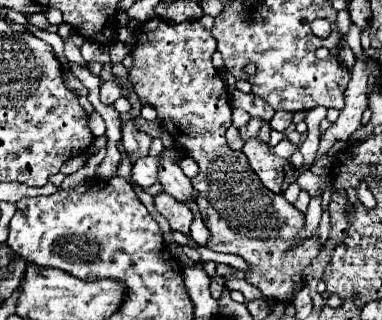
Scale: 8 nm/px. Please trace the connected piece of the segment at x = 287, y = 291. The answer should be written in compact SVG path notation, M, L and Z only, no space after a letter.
M152 18L140 24L134 36L136 36L136 44L132 50L134 66L130 70L134 92L138 94L142 104L150 104L158 112L158 118L164 122L166 130L174 136L176 146L186 150L186 154L192 156L200 166L200 172L196 178L192 178L192 184L196 190L198 210L202 214L206 228L210 230L210 238L206 246L214 252L242 256L248 262L244 280L256 286L266 300L292 302L296 292L304 286L304 270L322 250L320 236L312 234L300 246L294 246L298 234L304 232L304 224L306 224L304 214L296 206L288 204L282 194L270 192L260 182L256 172L252 172L244 152L234 152L228 148L224 132L232 124L232 106L230 106L228 88L224 86L222 76L212 64L212 54L216 52L216 40L206 28L200 26L198 20L174 24L162 18Z

